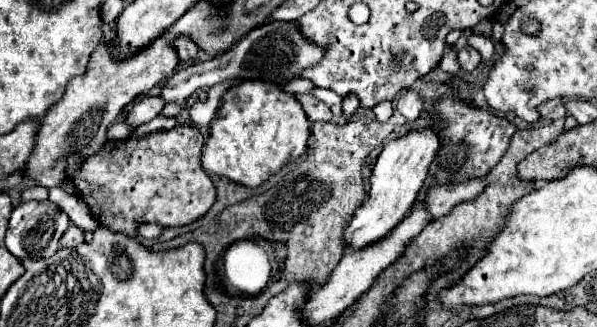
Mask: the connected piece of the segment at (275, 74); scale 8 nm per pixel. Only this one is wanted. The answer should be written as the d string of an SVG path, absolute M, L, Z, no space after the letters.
M270 21L252 29L226 53L210 61L184 67L178 73L174 73L160 89L160 97L164 99L164 103L180 103L180 101L186 101L198 89L208 89L208 87L214 87L216 83L234 81L234 79L236 81L260 79L260 81L270 81L270 83L276 83L278 87L284 87L288 81L300 77L304 69L318 65L322 57L324 57L324 49L314 41L310 41L308 37L304 37L304 33L298 29L296 23Z

